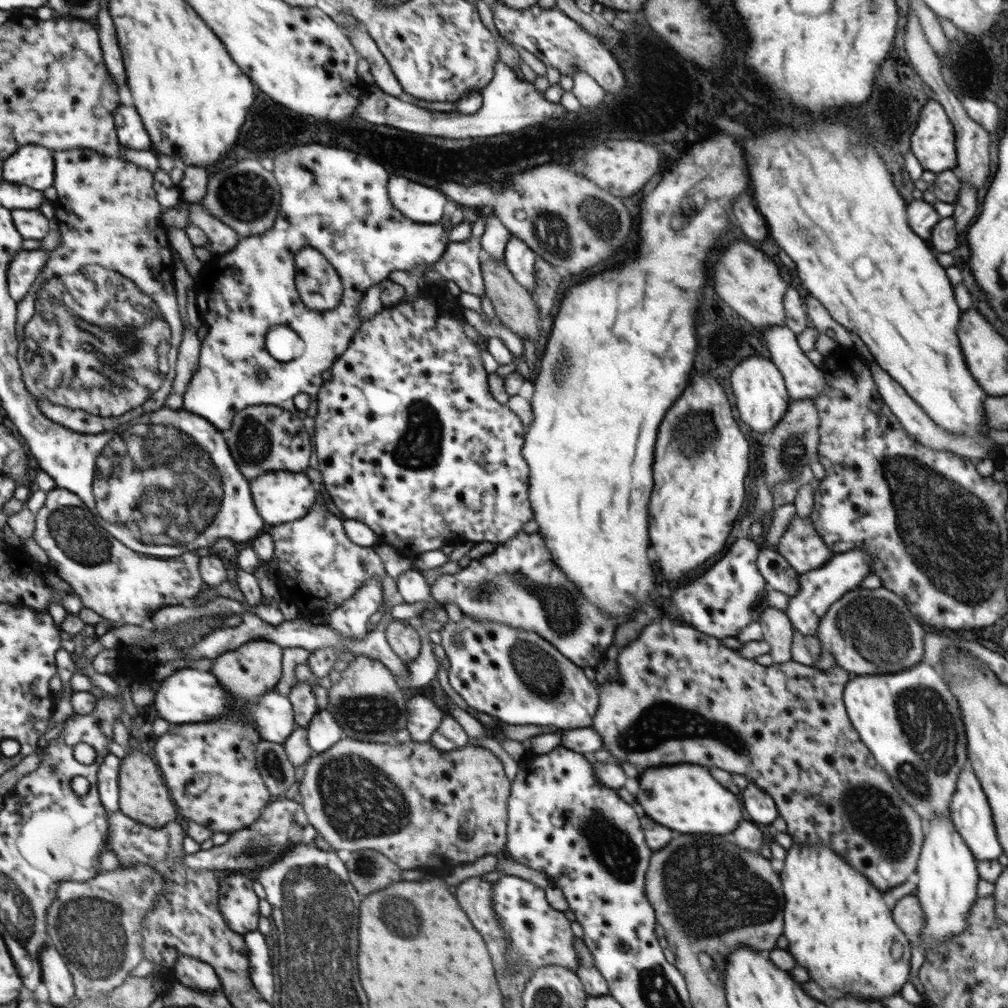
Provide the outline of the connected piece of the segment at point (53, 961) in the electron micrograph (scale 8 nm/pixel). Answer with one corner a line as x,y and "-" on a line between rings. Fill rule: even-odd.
48,943
39,955
42,980
48,988
51,1002
60,1007
74,998
74,985
64,955
60,955
56,948

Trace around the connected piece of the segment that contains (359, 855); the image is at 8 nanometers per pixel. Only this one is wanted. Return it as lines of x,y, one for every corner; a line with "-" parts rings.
374,850
352,852
345,865
350,883
362,896
386,888
388,884
404,881
402,869
388,857

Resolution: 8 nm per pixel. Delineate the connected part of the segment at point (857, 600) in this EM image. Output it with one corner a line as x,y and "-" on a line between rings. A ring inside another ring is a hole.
858,587
847,592
826,611
818,625
815,637
820,639
822,648
832,653
837,663
851,676
894,674
924,661
924,641
926,630
897,594
887,588
865,589

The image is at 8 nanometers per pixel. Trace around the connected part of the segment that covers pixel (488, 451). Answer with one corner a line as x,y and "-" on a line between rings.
438,285
428,287
416,301
407,301
407,299
401,300
398,304
391,307
384,307
376,316
369,318
369,320
362,321
360,329
354,334
348,349
334,362
334,365
330,368
327,375
325,383
319,390
318,396
318,412
313,418
314,426
312,432
314,433
314,447
313,452
318,458
318,468
320,479
325,489
328,490
334,504
338,507
338,510
350,520
358,520
358,522
363,522
366,526
369,526
380,538
382,542
388,546
392,546
397,550
403,548
411,548
414,554
422,554
422,552
430,552
430,550
438,550
442,546
453,543
460,544
463,541
480,543
480,542
493,542
496,545
502,544
503,542
509,541
512,537
516,536
518,532
522,531
522,526
526,524
529,520
533,519
533,510
531,507
531,502
529,501
529,488
530,482
528,482
528,474
530,473
530,468
526,464
526,459
522,454
522,447
525,443
526,427
522,425
520,418
512,412
506,405
499,404
494,400
492,394
490,393
489,384
487,381
488,374
482,365
482,359
480,359
480,350
477,344
470,339
470,336
466,335
464,328
462,326
462,321
464,321
463,315
460,312
461,307
458,303
449,303
446,308
440,308
440,302
443,301
440,289

